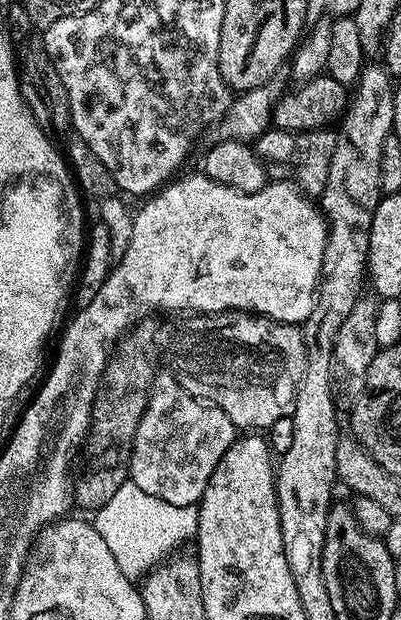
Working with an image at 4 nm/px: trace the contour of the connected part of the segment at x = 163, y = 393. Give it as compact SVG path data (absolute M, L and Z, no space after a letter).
M159 374L154 380L150 400L146 402L144 417L140 417L140 425L136 425L134 447L130 450L128 464L129 482L140 485L140 489L144 489L144 493L152 493L152 497L168 501L168 505L195 506L212 477L212 469L220 465L220 457L228 453L235 438L236 428L233 421L219 407L211 407L195 395L189 395L173 375Z

